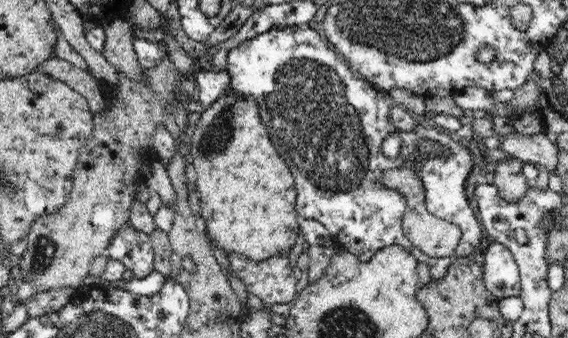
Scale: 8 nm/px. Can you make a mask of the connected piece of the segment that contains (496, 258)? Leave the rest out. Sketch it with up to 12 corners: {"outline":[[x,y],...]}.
{"outline":[[489,244],[484,285],[498,299],[520,296],[513,253]]}

